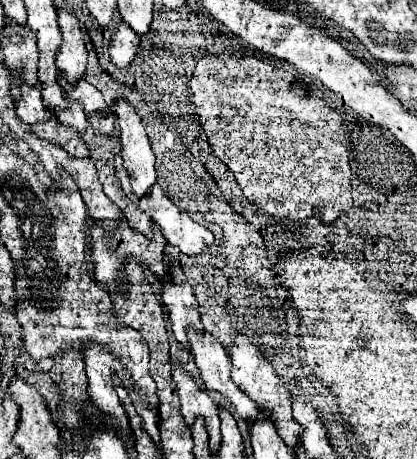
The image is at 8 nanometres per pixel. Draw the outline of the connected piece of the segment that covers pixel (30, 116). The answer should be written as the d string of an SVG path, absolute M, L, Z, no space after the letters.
M20 83L20 99L16 101L16 113L24 123L36 123L42 119L50 119L48 109L44 109L40 89L38 87L26 87Z

